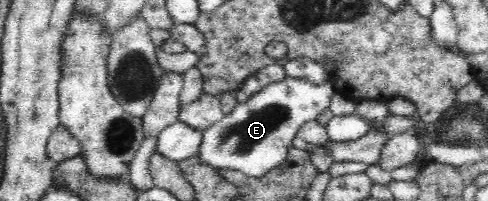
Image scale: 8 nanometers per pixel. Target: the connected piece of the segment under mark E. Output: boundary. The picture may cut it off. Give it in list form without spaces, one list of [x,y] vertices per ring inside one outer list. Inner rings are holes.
[[[287,76],[284,80],[268,84],[262,90],[248,96],[244,102],[237,102],[236,106],[226,112],[218,122],[202,131],[201,143],[195,154],[196,159],[200,165],[208,166],[220,173],[236,171],[244,177],[257,178],[257,180],[268,177],[288,161],[288,152],[293,147],[292,142],[300,126],[311,120],[317,120],[319,114],[330,107],[332,97],[336,94],[335,82],[331,78],[326,79],[324,84],[315,84],[308,78]]]

